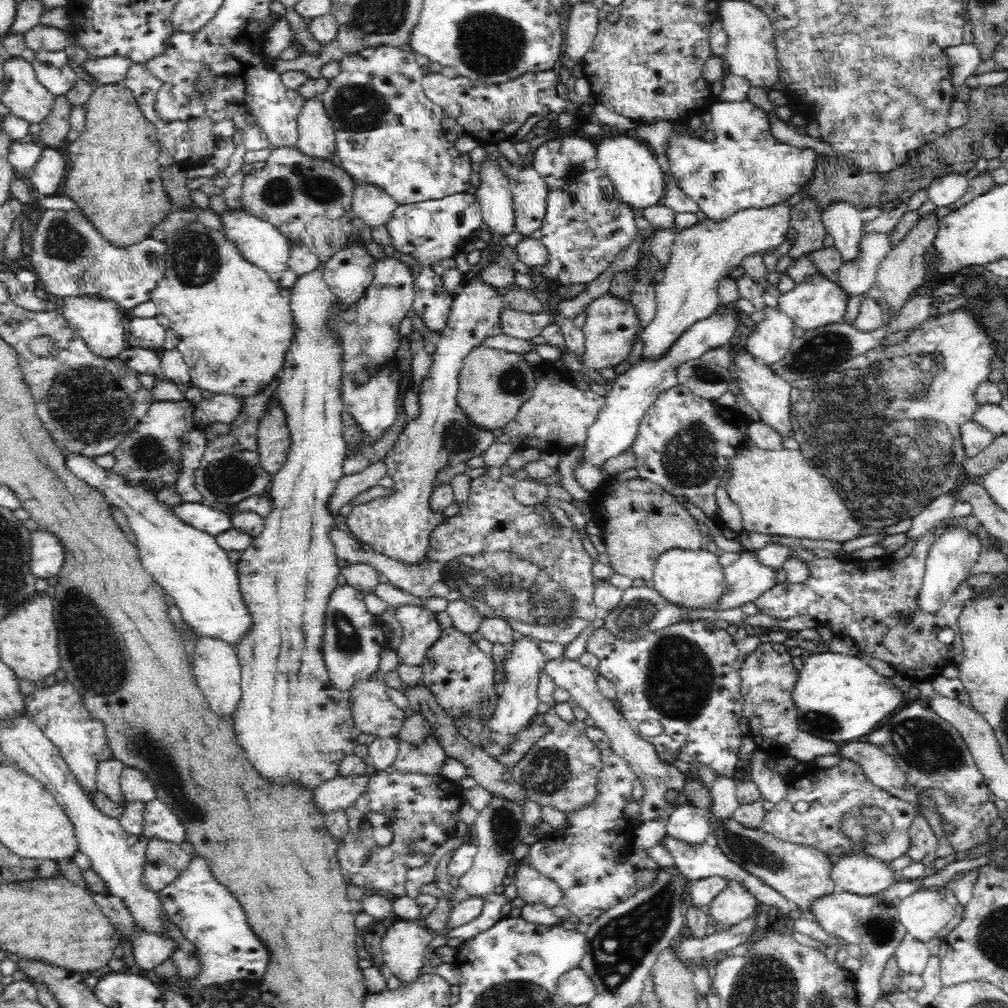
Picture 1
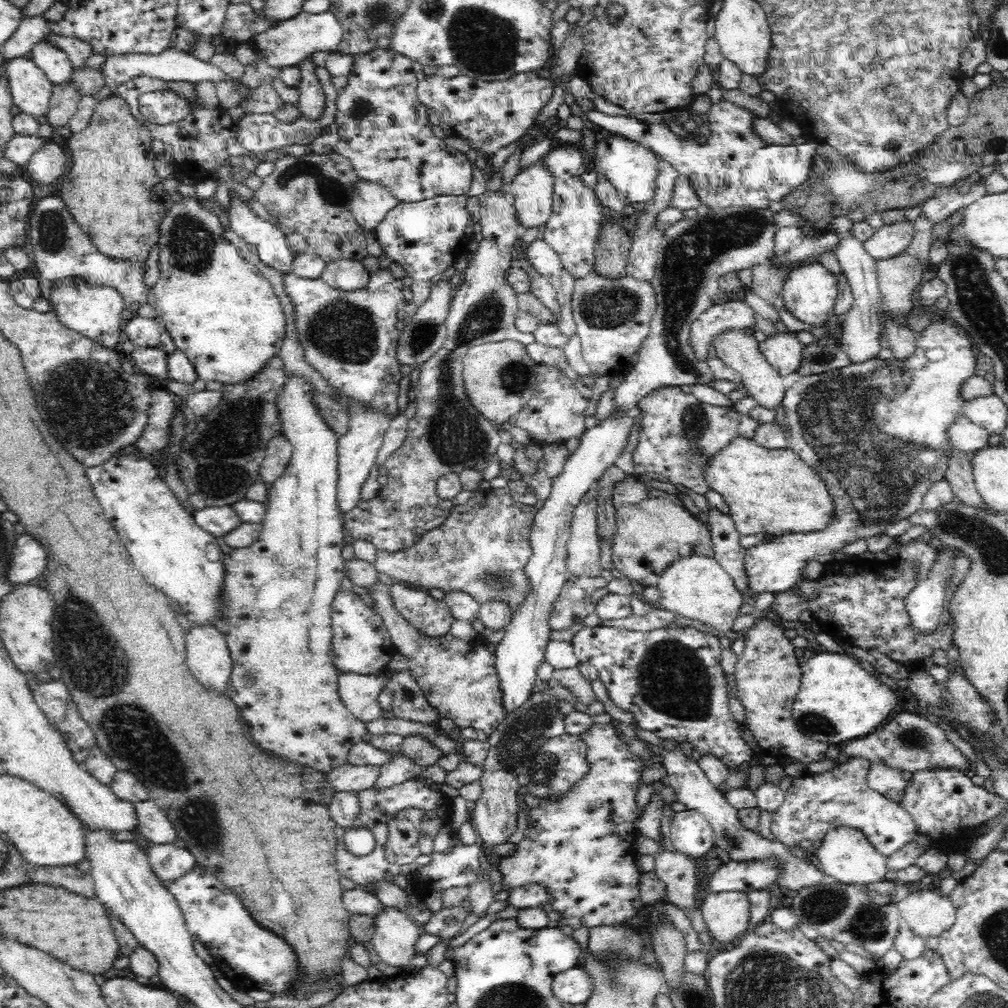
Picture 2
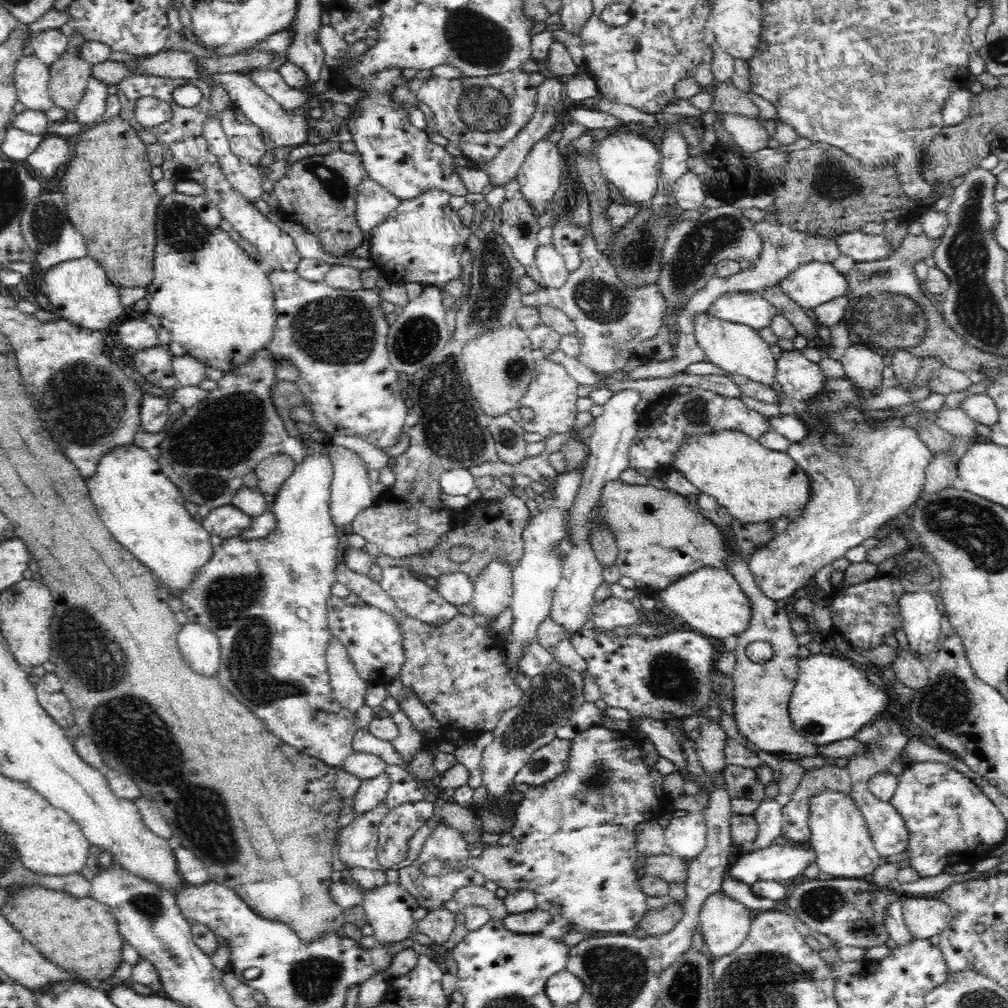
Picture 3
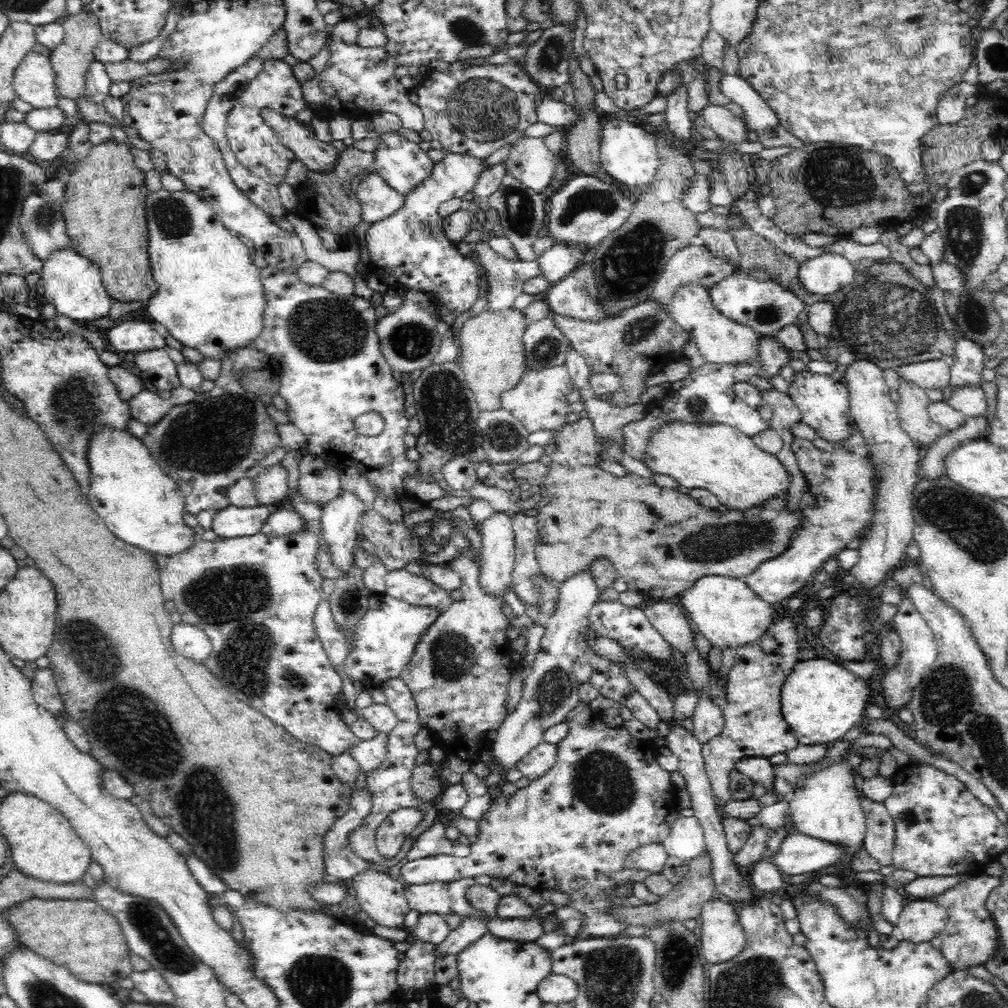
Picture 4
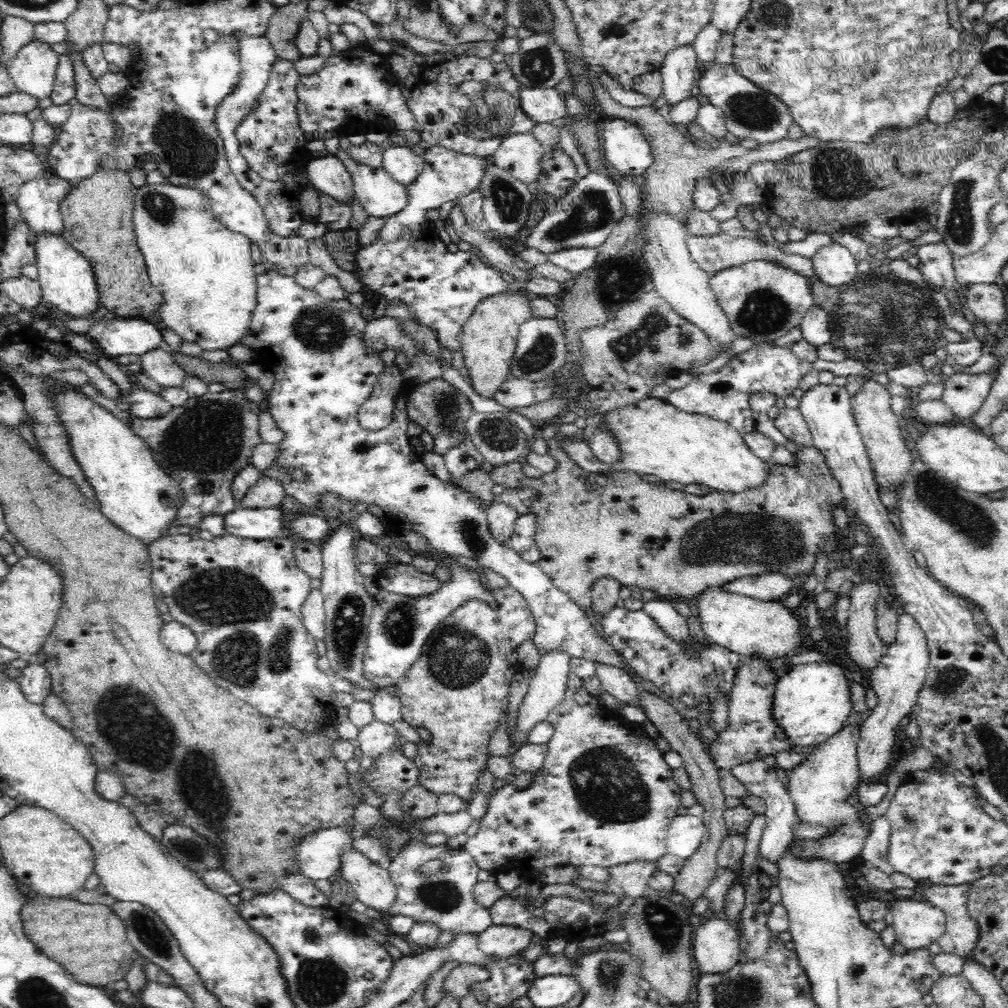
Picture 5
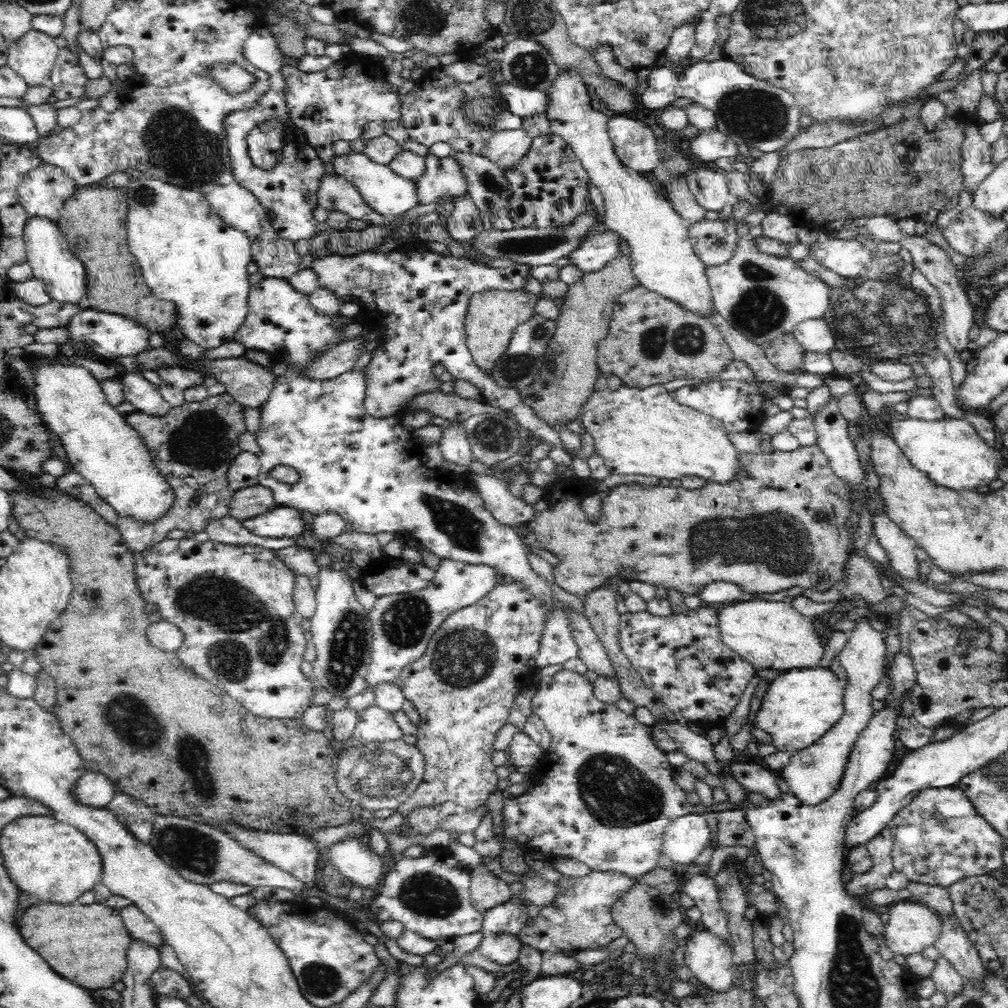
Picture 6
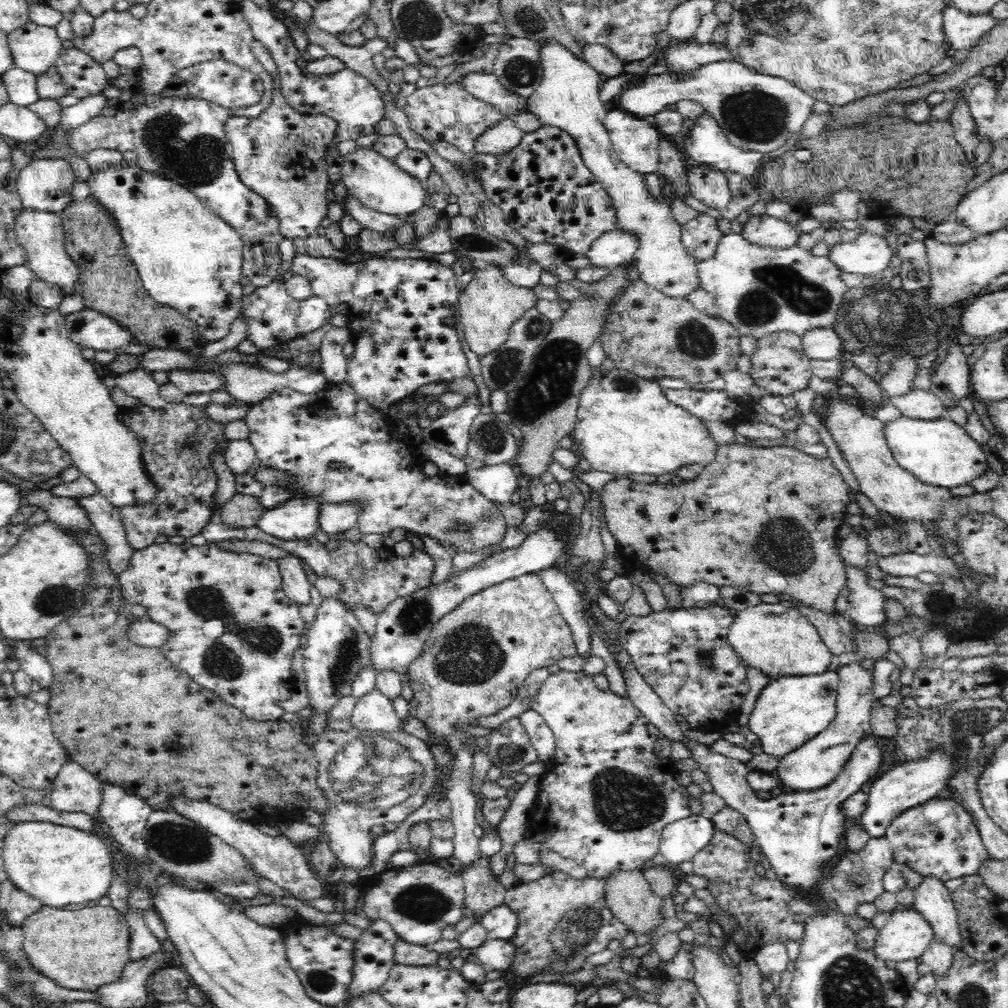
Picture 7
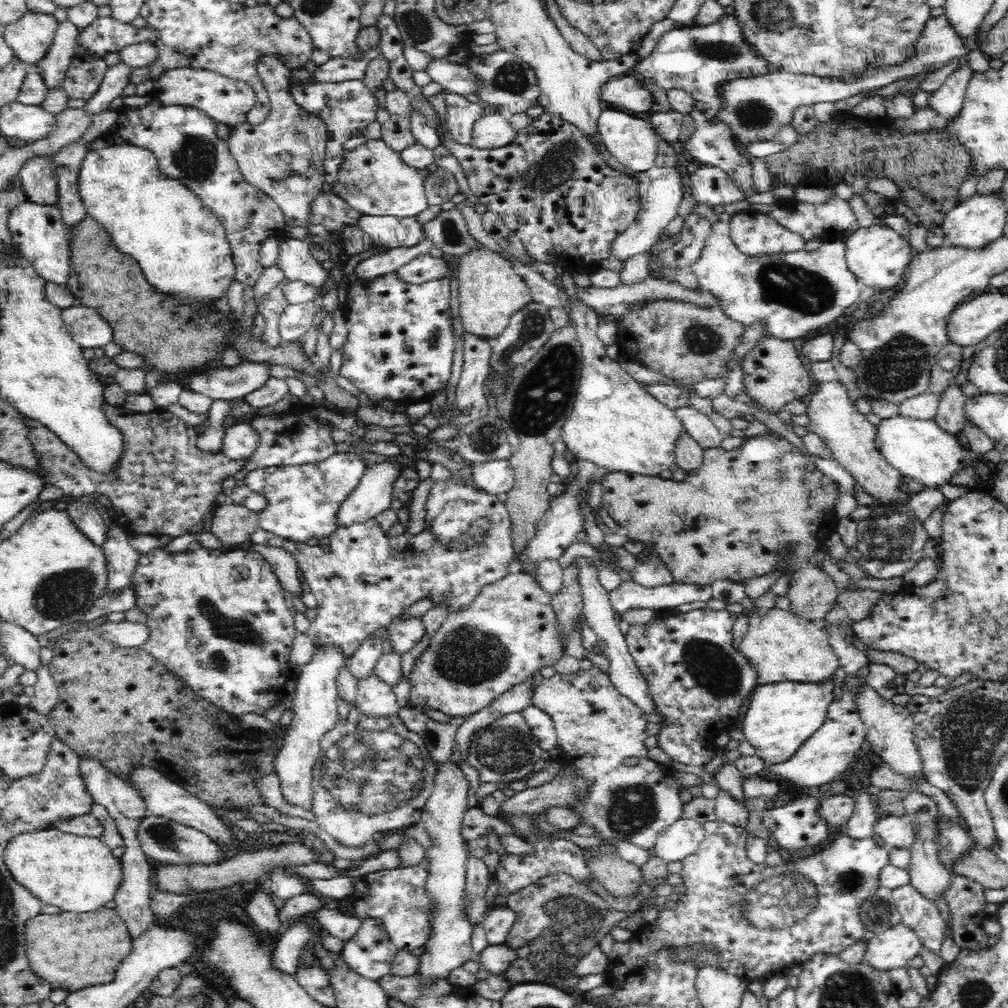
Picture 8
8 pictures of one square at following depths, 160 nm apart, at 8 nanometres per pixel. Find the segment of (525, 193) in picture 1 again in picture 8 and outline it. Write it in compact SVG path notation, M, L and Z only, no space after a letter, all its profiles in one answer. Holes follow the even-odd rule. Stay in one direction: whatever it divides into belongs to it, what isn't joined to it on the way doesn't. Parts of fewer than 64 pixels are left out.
M487 111L476 121L471 141L473 148L501 148L511 144L517 136L509 119L505 119L500 113Z

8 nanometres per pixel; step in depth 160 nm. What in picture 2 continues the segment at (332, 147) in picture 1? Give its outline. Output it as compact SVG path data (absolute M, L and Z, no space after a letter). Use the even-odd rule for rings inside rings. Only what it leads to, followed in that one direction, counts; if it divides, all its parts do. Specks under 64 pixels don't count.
M311 56L297 66L301 71L302 82L298 86L300 92L297 108L306 120L318 121L326 108L326 95L323 86L316 76L318 66Z

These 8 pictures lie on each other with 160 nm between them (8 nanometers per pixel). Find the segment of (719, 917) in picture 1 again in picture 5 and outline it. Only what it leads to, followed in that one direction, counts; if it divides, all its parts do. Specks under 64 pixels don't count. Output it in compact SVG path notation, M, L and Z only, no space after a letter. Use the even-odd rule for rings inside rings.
M713 916L702 924L695 924L695 938L693 938L693 956L698 964L700 975L724 974L732 970L740 957L740 935L726 918Z

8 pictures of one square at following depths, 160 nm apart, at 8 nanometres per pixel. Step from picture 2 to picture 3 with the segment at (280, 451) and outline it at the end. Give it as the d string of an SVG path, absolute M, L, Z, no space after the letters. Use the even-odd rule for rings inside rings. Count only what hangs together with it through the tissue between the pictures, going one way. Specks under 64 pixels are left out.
M286 454L267 456L256 465L253 471L257 477L257 489L265 497L272 498L292 476L295 467L296 463Z

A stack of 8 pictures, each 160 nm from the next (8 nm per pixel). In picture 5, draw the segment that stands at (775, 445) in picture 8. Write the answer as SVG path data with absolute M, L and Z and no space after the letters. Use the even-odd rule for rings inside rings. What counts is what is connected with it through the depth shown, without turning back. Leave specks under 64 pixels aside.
M582 429L572 437L566 437L558 431L547 442L547 454L552 456L557 462L556 470L550 472L542 478L530 479L527 478L519 469L519 463L508 463L500 465L494 469L489 476L493 478L495 484L508 490L525 490L531 489L537 491L536 496L532 502L529 503L529 512L536 515L536 547L541 553L541 558L536 563L547 574L554 585L562 592L566 593L573 602L579 606L584 612L593 612L591 588L593 582L598 580L598 577L610 576L616 579L622 586L629 588L636 587L641 589L644 593L659 597L670 599L672 597L680 596L684 599L690 599L695 595L699 595L705 588L712 585L723 585L724 583L732 582L744 578L744 576L760 576L765 572L778 571L784 575L792 575L794 578L803 580L809 574L813 573L815 553L825 552L827 557L830 553L836 553L837 542L839 537L839 528L834 524L833 507L845 508L844 496L841 491L841 485L838 480L834 478L831 469L825 461L825 456L815 446L800 446L798 452L794 454L794 459L797 465L781 465L773 460L768 462L771 466L771 472L767 477L766 483L758 489L750 491L737 492L737 494L730 494L730 492L716 492L710 491L704 497L698 497L694 494L689 494L686 491L670 490L666 488L663 483L654 483L652 479L634 472L616 472L614 476L607 477L605 474L593 474L587 472L576 461L568 458L568 453L562 449L562 440L584 440L581 432Z

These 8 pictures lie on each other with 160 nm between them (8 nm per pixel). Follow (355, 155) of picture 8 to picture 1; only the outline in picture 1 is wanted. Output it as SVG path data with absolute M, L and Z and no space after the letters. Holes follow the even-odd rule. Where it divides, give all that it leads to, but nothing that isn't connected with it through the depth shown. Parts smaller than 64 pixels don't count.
M358 184L353 190L351 210L357 220L368 226L386 224L399 204L382 188L372 184Z

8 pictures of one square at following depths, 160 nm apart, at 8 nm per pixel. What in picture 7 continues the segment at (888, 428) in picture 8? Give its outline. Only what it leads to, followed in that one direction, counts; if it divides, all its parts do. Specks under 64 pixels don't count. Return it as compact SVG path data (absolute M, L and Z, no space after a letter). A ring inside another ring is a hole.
M901 416L885 424L884 434L896 462L900 463L907 472L916 476L923 484L952 490L956 486L970 485L972 480L989 471L985 449L968 435L968 431L964 427L946 416L936 420L914 420Z

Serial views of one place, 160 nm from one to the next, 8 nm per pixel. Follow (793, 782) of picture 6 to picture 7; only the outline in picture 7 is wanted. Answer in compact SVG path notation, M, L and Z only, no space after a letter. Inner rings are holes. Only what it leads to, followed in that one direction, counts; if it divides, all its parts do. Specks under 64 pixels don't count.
M858 660L840 667L837 671L839 684L835 717L828 724L828 728L813 736L812 740L808 740L796 751L780 759L780 764L773 773L782 784L786 784L793 791L808 792L828 786L842 772L845 762L850 760L860 740L871 733L870 712L876 700L873 693L872 669L864 669L861 660Z

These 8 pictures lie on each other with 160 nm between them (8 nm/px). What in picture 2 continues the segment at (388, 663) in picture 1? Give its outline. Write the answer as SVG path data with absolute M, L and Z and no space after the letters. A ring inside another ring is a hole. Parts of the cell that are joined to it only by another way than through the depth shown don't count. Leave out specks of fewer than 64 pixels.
M389 664L386 668L378 671L376 676L358 674L356 672L338 672L338 692L340 693L340 698L346 705L346 708L358 720L366 723L387 715L380 707L380 703L378 703L378 696L380 696L382 690L386 690L390 673Z

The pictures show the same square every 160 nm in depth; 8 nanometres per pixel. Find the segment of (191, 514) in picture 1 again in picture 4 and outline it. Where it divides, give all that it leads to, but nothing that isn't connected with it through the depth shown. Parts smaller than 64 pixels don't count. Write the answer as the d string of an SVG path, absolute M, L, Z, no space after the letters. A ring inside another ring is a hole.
M228 506L224 510L214 512L211 530L219 538L238 538L260 534L262 525L270 516L266 506L253 508L237 508Z

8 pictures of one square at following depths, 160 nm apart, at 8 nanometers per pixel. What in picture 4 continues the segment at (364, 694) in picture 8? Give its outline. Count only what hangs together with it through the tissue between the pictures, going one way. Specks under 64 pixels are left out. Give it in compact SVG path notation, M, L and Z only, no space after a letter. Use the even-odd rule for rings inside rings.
M376 732L374 738L370 740L360 740L349 751L350 755L360 765L361 771L368 774L370 770L378 768L384 763L388 752L388 735L383 732Z

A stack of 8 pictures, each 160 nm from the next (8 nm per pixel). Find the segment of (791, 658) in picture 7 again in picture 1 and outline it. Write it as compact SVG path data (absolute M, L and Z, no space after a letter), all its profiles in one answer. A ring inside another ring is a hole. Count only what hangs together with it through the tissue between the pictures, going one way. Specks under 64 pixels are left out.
M672 548L658 556L653 564L653 577L651 585L664 596L671 604L681 608L710 609L718 602L725 591L723 567L718 563L721 556L712 554L708 550L684 550Z

